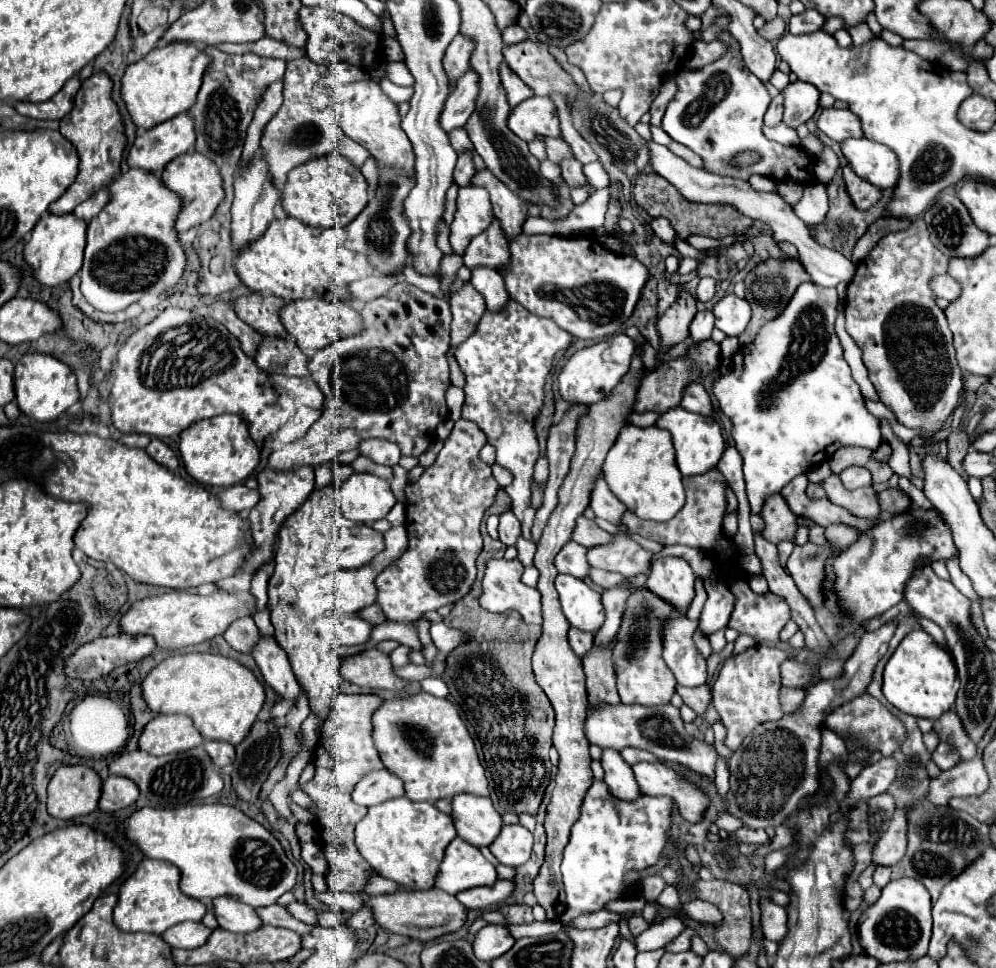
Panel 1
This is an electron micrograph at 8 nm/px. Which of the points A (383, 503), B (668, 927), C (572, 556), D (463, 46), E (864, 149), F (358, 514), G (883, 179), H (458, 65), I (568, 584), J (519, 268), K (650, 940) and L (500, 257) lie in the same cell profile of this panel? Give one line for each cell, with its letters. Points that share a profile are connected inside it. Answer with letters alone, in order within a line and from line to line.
A F
B K
C
D H
E G
I
J
L

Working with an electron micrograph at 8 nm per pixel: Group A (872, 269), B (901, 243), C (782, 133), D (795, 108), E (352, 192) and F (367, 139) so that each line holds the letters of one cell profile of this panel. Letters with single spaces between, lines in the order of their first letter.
A B
C
D
E
F

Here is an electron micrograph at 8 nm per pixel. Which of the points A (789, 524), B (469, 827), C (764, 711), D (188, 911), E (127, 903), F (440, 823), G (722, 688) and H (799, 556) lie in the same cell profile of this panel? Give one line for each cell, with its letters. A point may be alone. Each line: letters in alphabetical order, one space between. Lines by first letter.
A
B
C G
D E
F
H

